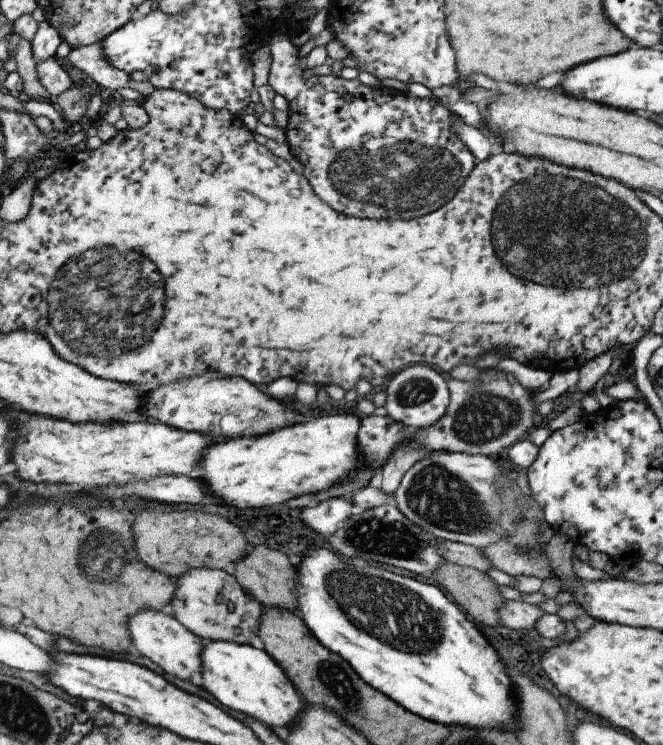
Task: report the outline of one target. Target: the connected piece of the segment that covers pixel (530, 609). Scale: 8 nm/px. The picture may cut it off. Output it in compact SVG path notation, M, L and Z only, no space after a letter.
M507 600L500 606L500 623L512 630L528 630L536 628L538 620L544 616L537 605L526 604L519 600Z

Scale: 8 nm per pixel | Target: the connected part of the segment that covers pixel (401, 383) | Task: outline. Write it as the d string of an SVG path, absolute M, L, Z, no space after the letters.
M412 364L394 374L384 388L386 404L381 412L410 430L428 428L438 422L450 404L450 394L444 374L438 374L426 364Z

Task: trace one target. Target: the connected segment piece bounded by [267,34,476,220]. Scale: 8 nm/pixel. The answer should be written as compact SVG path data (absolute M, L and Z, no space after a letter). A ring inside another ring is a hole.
M272 34L268 39L272 52L268 85L288 101L286 145L304 165L303 176L323 202L347 216L408 220L438 210L454 198L476 166L474 156L452 128L452 122L459 116L436 102L386 88L368 88L358 79L344 80L330 73L304 78L305 67L295 61L296 50L291 41L284 34ZM346 94L350 94L352 100L348 100Z

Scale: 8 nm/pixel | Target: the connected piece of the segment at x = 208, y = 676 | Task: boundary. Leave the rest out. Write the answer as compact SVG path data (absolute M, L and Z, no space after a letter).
M204 640L203 643L204 648L200 650L202 687L220 704L256 718L270 729L276 726L288 729L296 722L306 702L294 688L285 670L264 650L257 650L249 644L222 640Z

